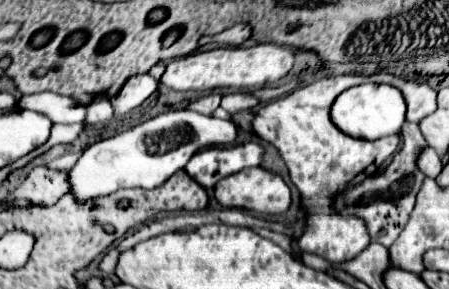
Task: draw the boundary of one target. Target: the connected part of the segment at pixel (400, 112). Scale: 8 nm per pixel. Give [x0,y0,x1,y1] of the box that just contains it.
[331,82,407,140]

